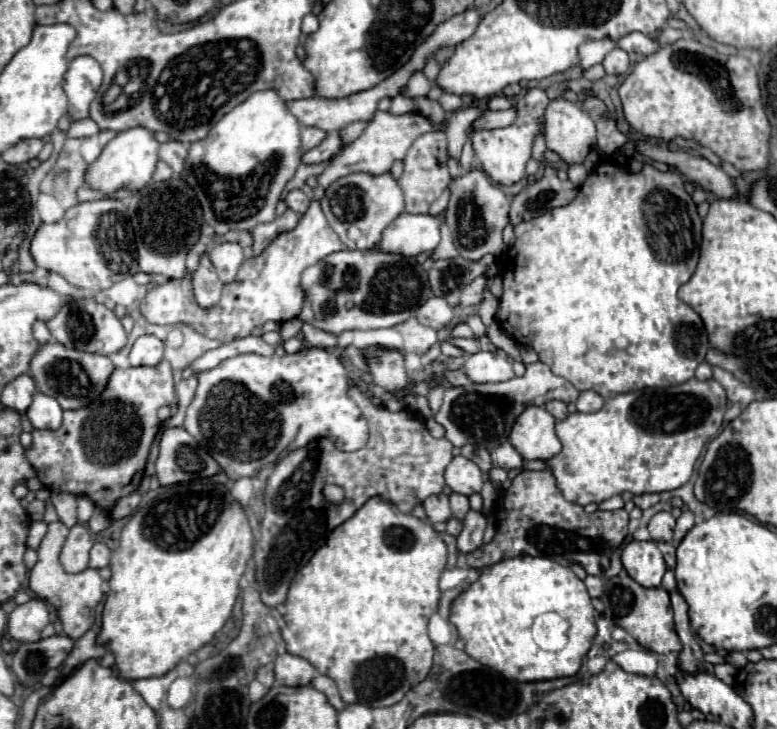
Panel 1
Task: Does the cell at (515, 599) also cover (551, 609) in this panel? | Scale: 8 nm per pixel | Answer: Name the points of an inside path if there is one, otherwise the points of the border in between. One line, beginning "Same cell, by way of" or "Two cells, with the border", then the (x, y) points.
Same cell, by way of (527, 597)

